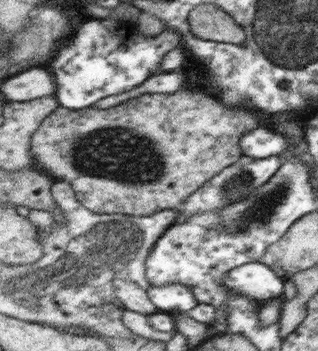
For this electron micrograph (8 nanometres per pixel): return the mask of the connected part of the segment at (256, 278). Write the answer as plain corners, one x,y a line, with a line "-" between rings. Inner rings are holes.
260,261
238,266
227,272
223,278
223,286
257,300
260,306
283,296
284,283
285,280

